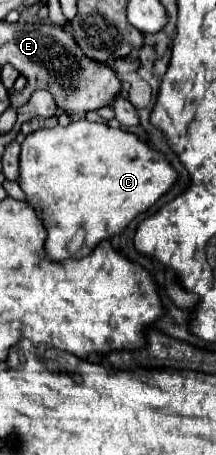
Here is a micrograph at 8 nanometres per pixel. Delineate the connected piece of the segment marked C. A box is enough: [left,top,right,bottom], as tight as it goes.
[19,120,179,260]

